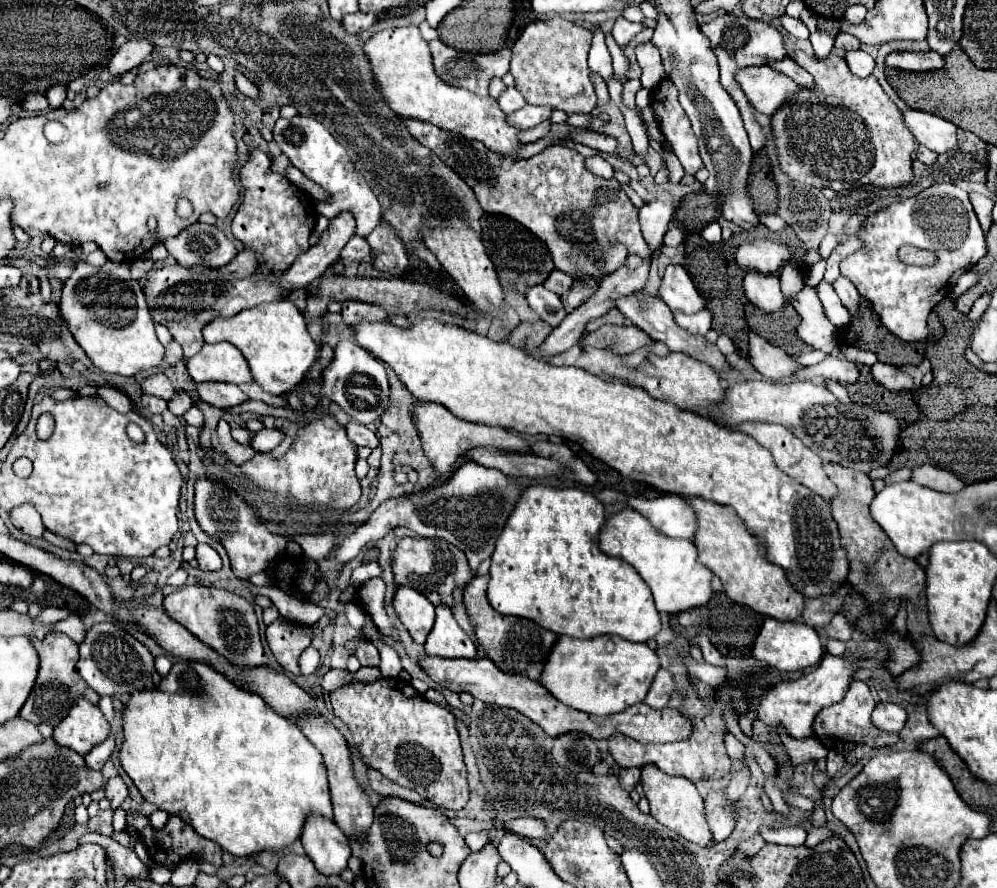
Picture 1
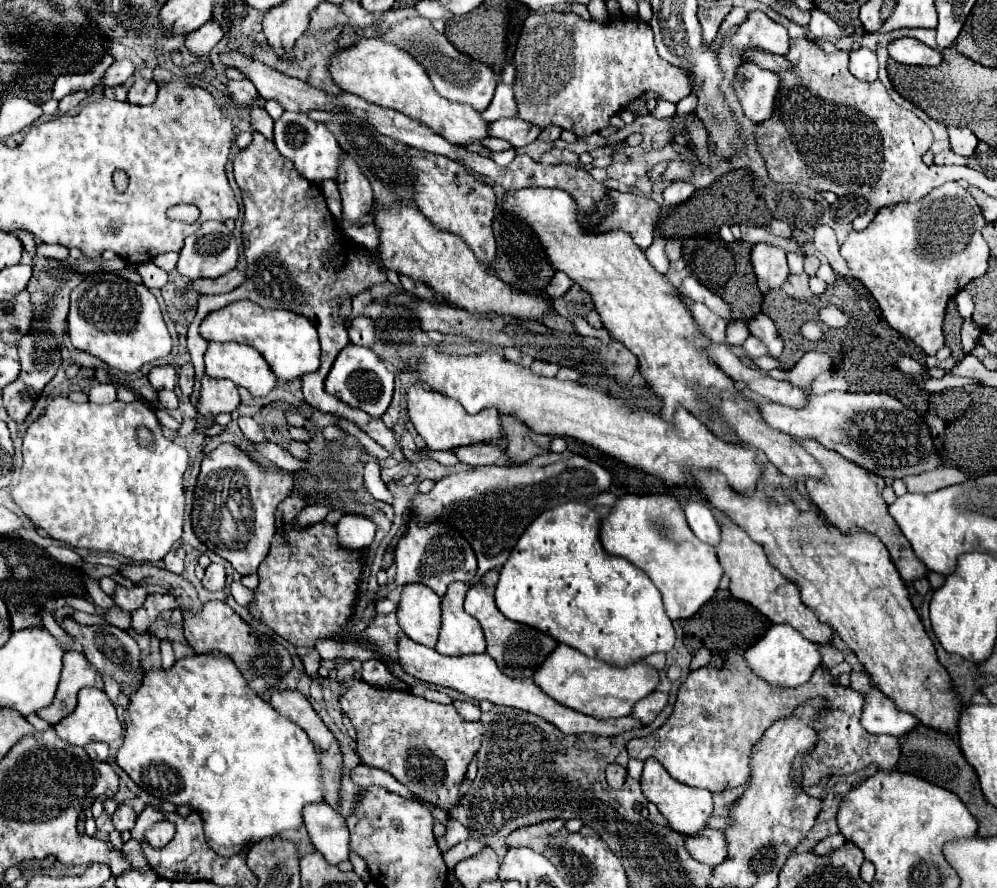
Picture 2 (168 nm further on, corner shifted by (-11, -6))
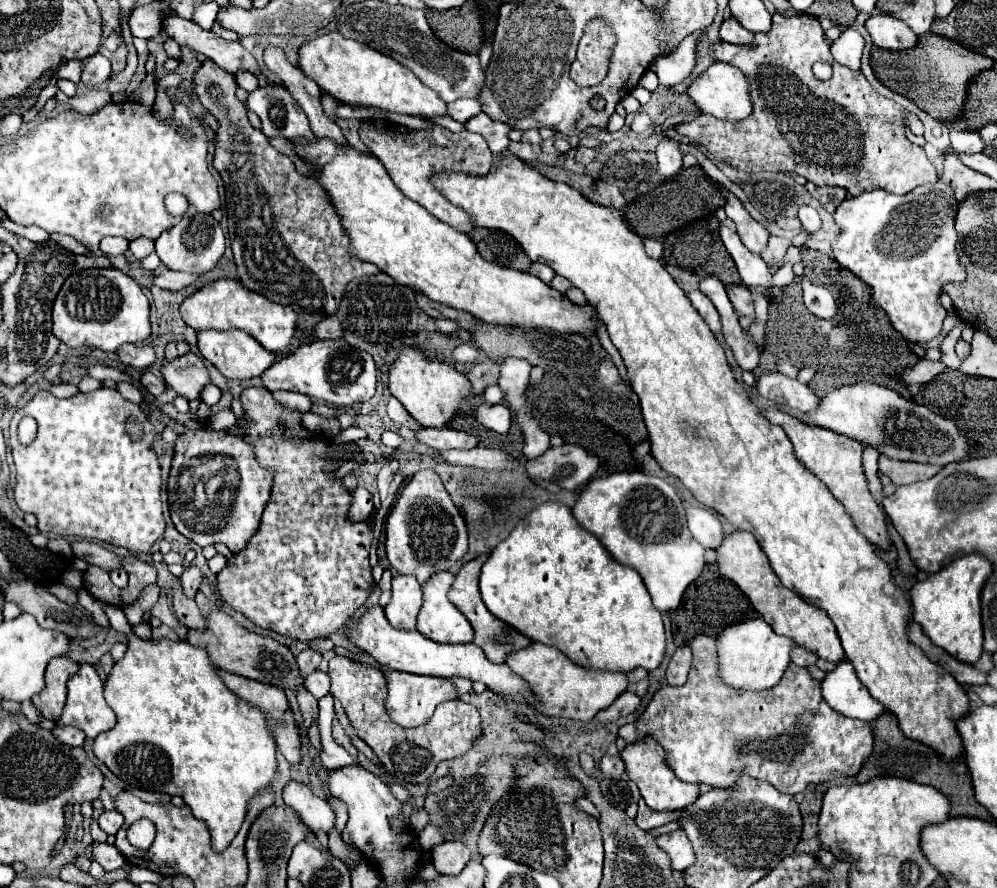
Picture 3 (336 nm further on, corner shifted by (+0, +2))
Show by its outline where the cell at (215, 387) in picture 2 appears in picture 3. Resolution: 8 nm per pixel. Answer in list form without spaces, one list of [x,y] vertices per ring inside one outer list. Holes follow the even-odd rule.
[[[193,352],[179,356],[177,360],[165,360],[161,368],[163,380],[167,386],[171,386],[179,396],[187,400],[199,398],[203,386],[209,382],[209,372],[203,366],[201,358],[197,358]]]

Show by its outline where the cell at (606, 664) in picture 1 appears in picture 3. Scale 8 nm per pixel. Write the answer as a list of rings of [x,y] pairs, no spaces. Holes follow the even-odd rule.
[[[531,642],[529,648],[523,648],[521,652],[511,652],[505,658],[505,664],[529,684],[535,700],[531,706],[537,712],[543,712],[545,716],[559,716],[587,722],[593,720],[597,712],[611,706],[615,698],[627,690],[625,674],[577,668],[577,664],[573,664],[561,650],[541,642]]]

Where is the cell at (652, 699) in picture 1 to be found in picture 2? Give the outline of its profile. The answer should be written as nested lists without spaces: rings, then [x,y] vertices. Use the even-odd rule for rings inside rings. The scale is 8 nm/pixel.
[[[652,692],[644,700],[640,700],[632,712],[634,718],[638,718],[642,724],[650,724],[668,704],[668,694],[666,692]]]

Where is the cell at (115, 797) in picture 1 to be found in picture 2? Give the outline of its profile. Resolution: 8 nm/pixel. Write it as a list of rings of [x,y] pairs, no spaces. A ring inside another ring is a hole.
[[[120,804],[118,810],[114,812],[112,816],[112,822],[116,826],[118,832],[124,832],[124,830],[132,830],[134,822],[136,822],[136,812],[130,804]]]

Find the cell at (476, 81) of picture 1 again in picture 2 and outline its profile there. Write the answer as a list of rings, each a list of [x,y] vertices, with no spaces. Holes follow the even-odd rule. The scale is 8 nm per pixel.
[[[410,18],[404,20],[400,24],[396,24],[392,30],[388,30],[382,40],[386,42],[394,42],[400,48],[404,48],[406,52],[410,52],[430,74],[430,80],[434,84],[434,88],[448,100],[456,100],[456,102],[466,102],[470,106],[474,106],[478,112],[482,112],[484,108],[488,108],[488,104],[492,102],[494,96],[494,72],[490,66],[472,60],[470,56],[458,52],[444,34],[438,34],[430,20],[426,18]]]

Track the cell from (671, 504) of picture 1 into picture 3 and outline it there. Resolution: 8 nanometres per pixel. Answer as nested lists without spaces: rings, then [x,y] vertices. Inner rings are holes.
[[[689,506],[687,508],[687,524],[691,536],[703,544],[705,548],[719,548],[721,540],[725,538],[723,526],[719,518],[703,506]]]

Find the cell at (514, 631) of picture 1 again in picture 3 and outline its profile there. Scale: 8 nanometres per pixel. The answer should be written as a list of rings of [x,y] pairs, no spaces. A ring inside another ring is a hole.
[[[479,554],[479,556],[473,558],[471,562],[463,564],[461,570],[455,574],[455,580],[453,580],[447,596],[449,596],[449,600],[465,614],[465,618],[471,622],[471,626],[473,626],[473,630],[475,630],[475,640],[473,640],[473,642],[475,642],[479,648],[483,648],[483,652],[489,656],[491,662],[503,664],[507,654],[517,652],[517,650],[521,650],[521,648],[527,648],[527,646],[531,644],[531,640],[525,638],[523,634],[519,634],[515,628],[511,628],[511,626],[507,626],[505,622],[501,622],[499,618],[495,618],[495,616],[487,610],[487,606],[483,604],[481,594],[479,594],[479,572],[481,572],[481,566],[485,564],[485,560],[487,560],[487,554]]]

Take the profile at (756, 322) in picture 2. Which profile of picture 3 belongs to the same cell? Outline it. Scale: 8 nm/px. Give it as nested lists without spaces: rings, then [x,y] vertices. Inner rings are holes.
[[[743,284],[739,286],[731,286],[727,288],[727,294],[729,294],[729,300],[733,302],[735,310],[743,316],[749,316],[751,320],[755,320],[755,310],[753,310],[753,296],[749,292],[749,288],[745,288]]]

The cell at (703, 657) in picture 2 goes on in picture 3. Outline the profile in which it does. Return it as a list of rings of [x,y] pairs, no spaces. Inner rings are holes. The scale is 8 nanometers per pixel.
[[[689,646],[677,648],[677,652],[673,654],[673,658],[669,662],[669,668],[667,668],[667,682],[671,686],[685,684],[689,668],[691,668],[691,648]]]

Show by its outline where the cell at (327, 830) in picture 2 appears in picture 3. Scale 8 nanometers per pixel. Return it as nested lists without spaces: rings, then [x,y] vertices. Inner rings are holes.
[[[291,780],[283,788],[283,800],[285,800],[285,804],[289,804],[291,808],[295,808],[299,812],[303,822],[309,824],[309,828],[313,832],[317,832],[317,830],[329,832],[333,828],[335,812],[331,810],[329,802],[325,798],[315,796],[309,786]]]

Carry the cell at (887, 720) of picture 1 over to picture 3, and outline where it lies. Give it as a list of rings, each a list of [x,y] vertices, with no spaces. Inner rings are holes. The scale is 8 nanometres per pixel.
[[[843,660],[821,682],[821,694],[827,704],[843,716],[873,722],[885,708],[869,694],[855,674],[851,662]]]

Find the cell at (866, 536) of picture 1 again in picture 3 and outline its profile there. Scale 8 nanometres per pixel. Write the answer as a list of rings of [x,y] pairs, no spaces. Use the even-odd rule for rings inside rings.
[[[767,408],[761,410],[761,414],[773,422],[779,424],[785,434],[789,436],[789,440],[795,446],[795,456],[829,488],[829,492],[845,506],[845,512],[851,516],[855,528],[867,536],[869,542],[873,542],[877,548],[887,550],[891,540],[887,534],[887,524],[885,524],[885,516],[883,510],[879,508],[879,504],[875,502],[875,498],[869,492],[869,484],[867,478],[863,474],[863,466],[861,466],[861,456],[863,456],[863,446],[857,440],[849,440],[847,436],[837,436],[835,432],[829,432],[827,428],[811,428],[809,424],[805,424],[803,420],[799,420],[797,416],[791,416],[779,408]]]

